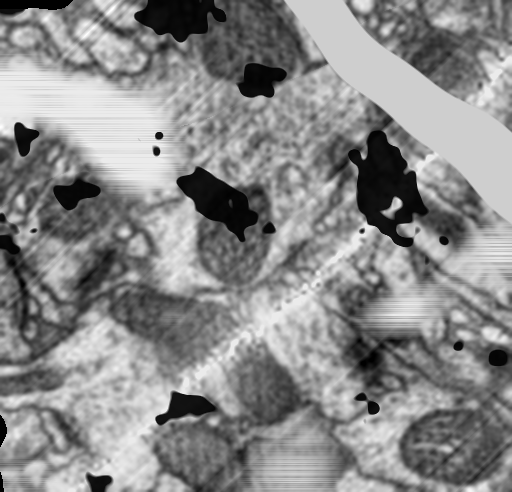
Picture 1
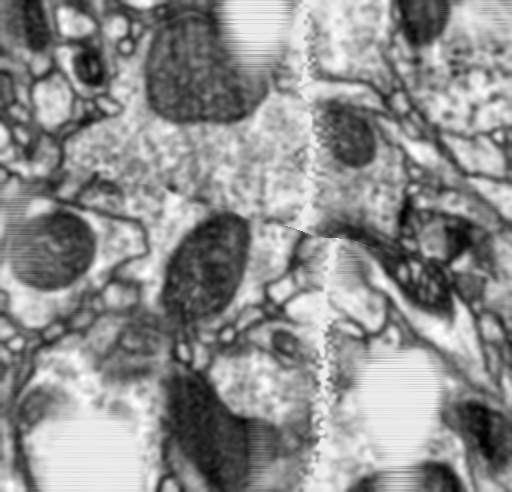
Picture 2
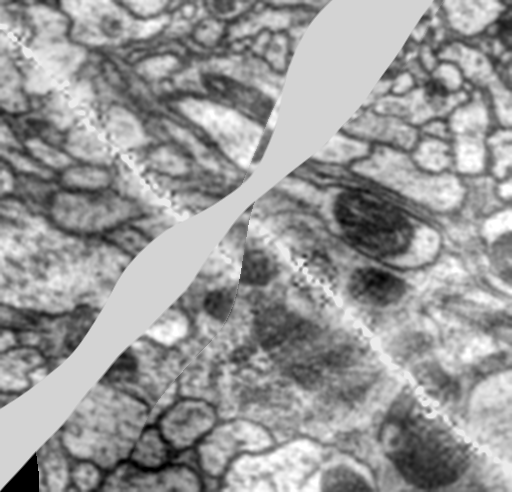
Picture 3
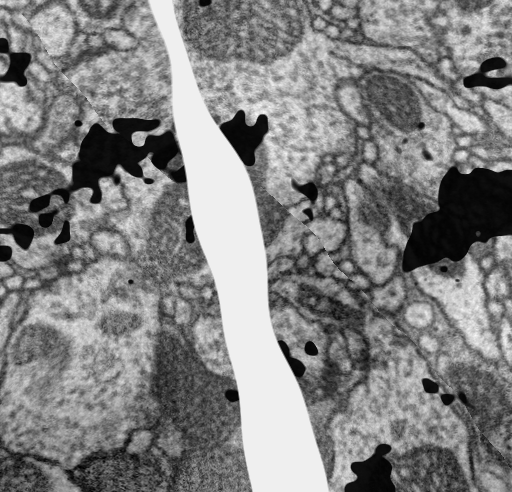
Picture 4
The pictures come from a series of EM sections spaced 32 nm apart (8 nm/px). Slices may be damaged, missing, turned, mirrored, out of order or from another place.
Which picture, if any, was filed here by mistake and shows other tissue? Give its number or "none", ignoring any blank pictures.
3

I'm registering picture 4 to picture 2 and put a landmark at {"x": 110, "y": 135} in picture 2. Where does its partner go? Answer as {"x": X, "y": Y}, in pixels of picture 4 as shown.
{"x": 118, "y": 69}

